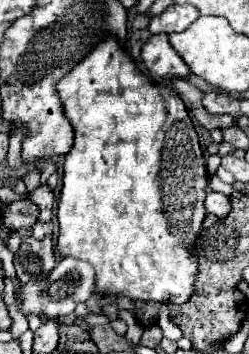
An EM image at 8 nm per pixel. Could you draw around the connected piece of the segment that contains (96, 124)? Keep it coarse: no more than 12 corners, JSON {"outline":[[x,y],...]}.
{"outline":[[116,37],[56,85],[58,253],[186,303],[208,171]]}

